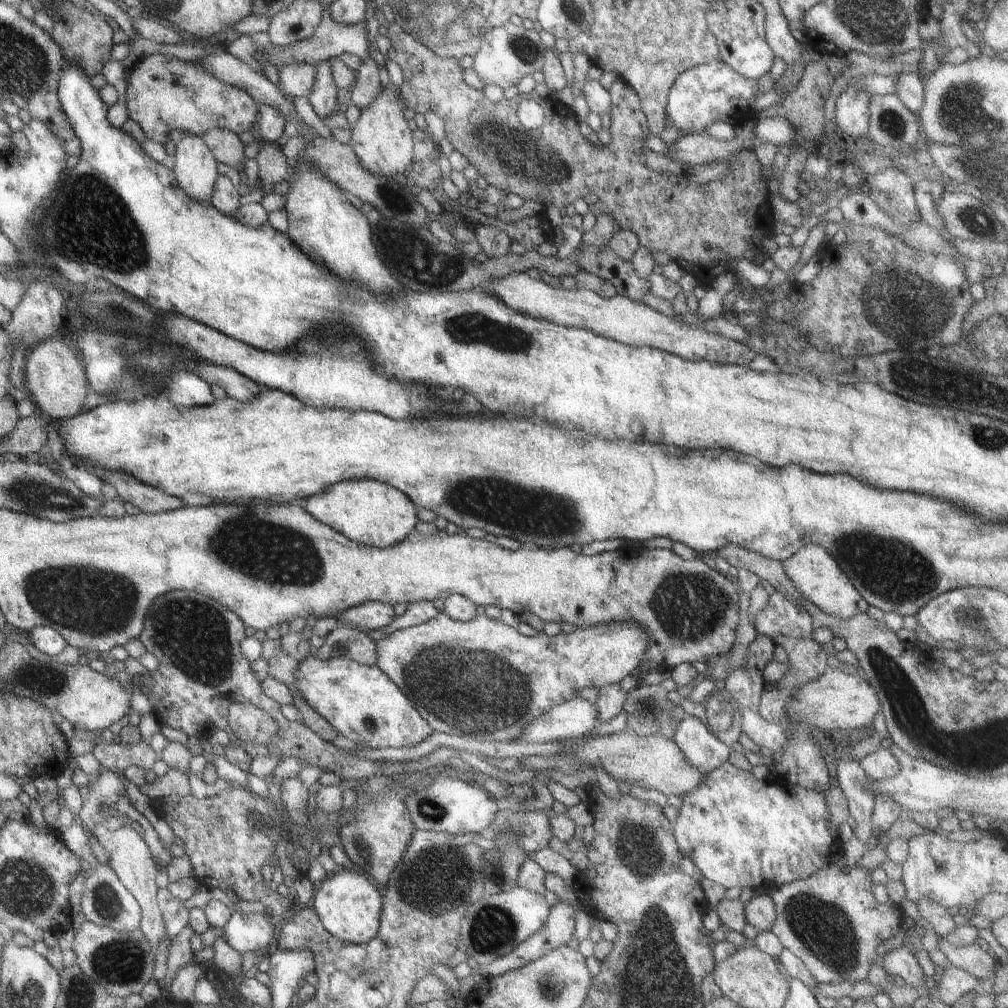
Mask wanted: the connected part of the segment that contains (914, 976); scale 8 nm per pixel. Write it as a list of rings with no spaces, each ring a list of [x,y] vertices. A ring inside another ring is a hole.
[[[905,946],[881,955],[884,970],[892,976],[900,976],[908,986],[915,989],[924,986],[925,974],[914,953]]]

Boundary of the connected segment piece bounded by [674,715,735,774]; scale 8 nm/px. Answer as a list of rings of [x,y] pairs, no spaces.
[[[687,715],[674,732],[674,742],[680,747],[686,762],[708,774],[724,764],[734,746],[724,744],[698,717]]]

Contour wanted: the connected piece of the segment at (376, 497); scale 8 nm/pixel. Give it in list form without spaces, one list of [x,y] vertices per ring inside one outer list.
[[[376,480],[338,482],[326,488],[322,494],[314,494],[312,498],[305,500],[306,502],[301,503],[312,518],[327,524],[354,542],[376,548],[384,549],[396,542],[402,542],[419,522],[420,509],[410,502],[406,494]]]

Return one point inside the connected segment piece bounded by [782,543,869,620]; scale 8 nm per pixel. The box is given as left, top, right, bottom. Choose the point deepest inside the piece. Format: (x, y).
(817, 576)

